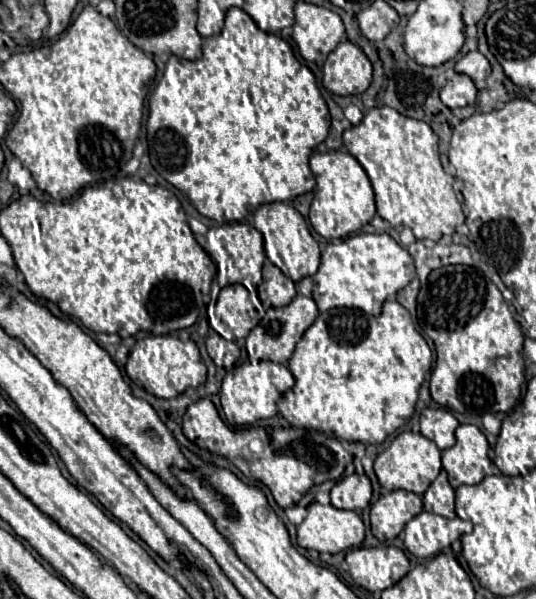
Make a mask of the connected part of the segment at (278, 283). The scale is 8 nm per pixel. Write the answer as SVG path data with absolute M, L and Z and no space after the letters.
M268 259L263 266L263 278L258 286L258 296L265 308L281 307L291 302L295 296L293 280Z

